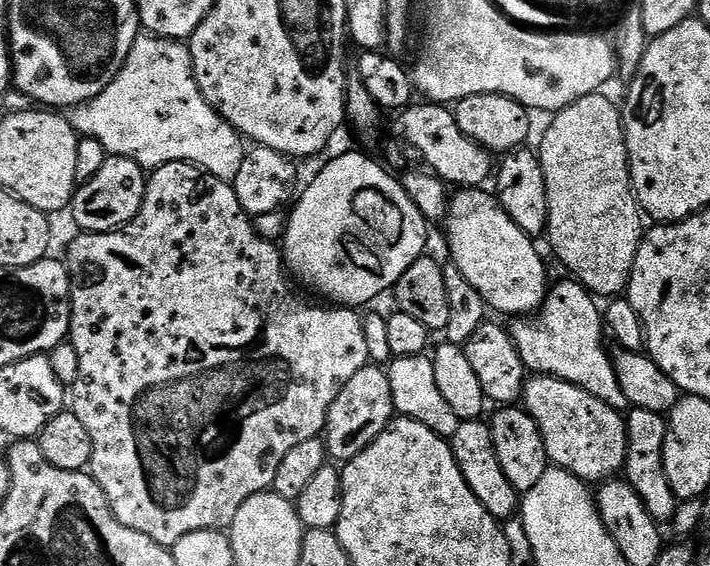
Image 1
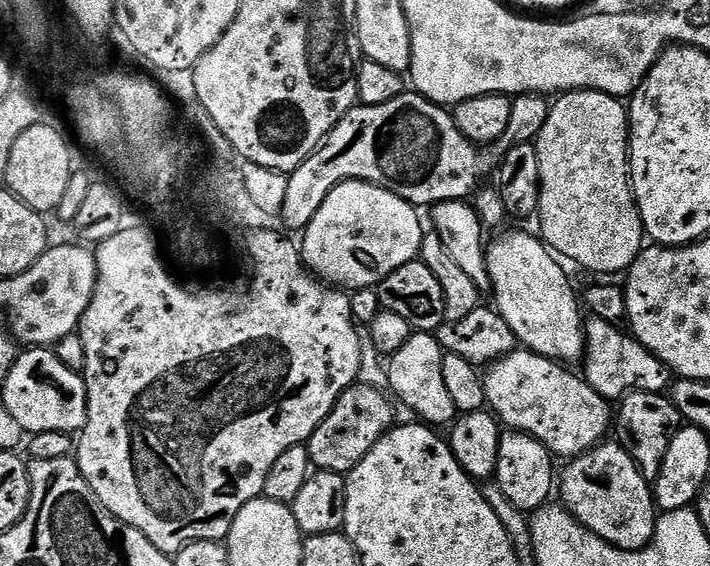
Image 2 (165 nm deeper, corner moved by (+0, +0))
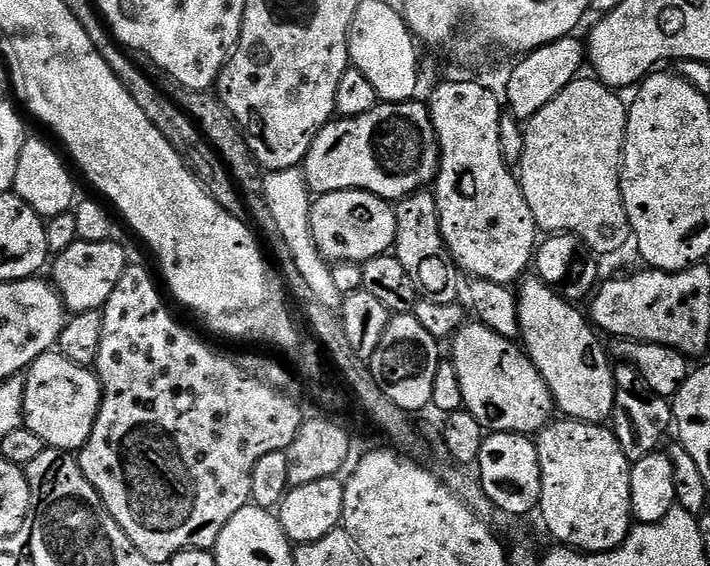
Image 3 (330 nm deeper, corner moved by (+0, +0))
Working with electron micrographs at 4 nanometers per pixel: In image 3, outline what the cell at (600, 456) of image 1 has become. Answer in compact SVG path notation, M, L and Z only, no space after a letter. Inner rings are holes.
M465 323L450 340L450 359L458 374L463 407L489 433L543 432L549 427L552 411L556 412L558 405L527 351L516 340L507 340L485 324L471 323Z

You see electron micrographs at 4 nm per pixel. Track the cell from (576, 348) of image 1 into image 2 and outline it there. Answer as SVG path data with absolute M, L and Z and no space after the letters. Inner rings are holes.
M603 316L587 317L583 379L609 402L619 401L630 392L663 393L670 384L670 373L664 363L654 353L648 352L646 346L642 346L635 336L627 331L619 332L620 330L617 325L606 322Z

